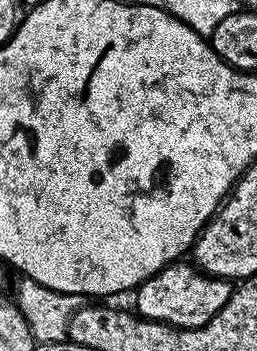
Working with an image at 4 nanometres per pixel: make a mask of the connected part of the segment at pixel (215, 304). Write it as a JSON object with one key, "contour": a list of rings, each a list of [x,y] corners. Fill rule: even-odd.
{"contour":[[[189,260],[170,262],[155,276],[151,276],[143,285],[137,287],[136,313],[148,322],[165,322],[169,326],[178,326],[181,330],[194,330],[206,326],[213,317],[231,300],[235,286],[230,279],[216,278],[197,269]]]}

